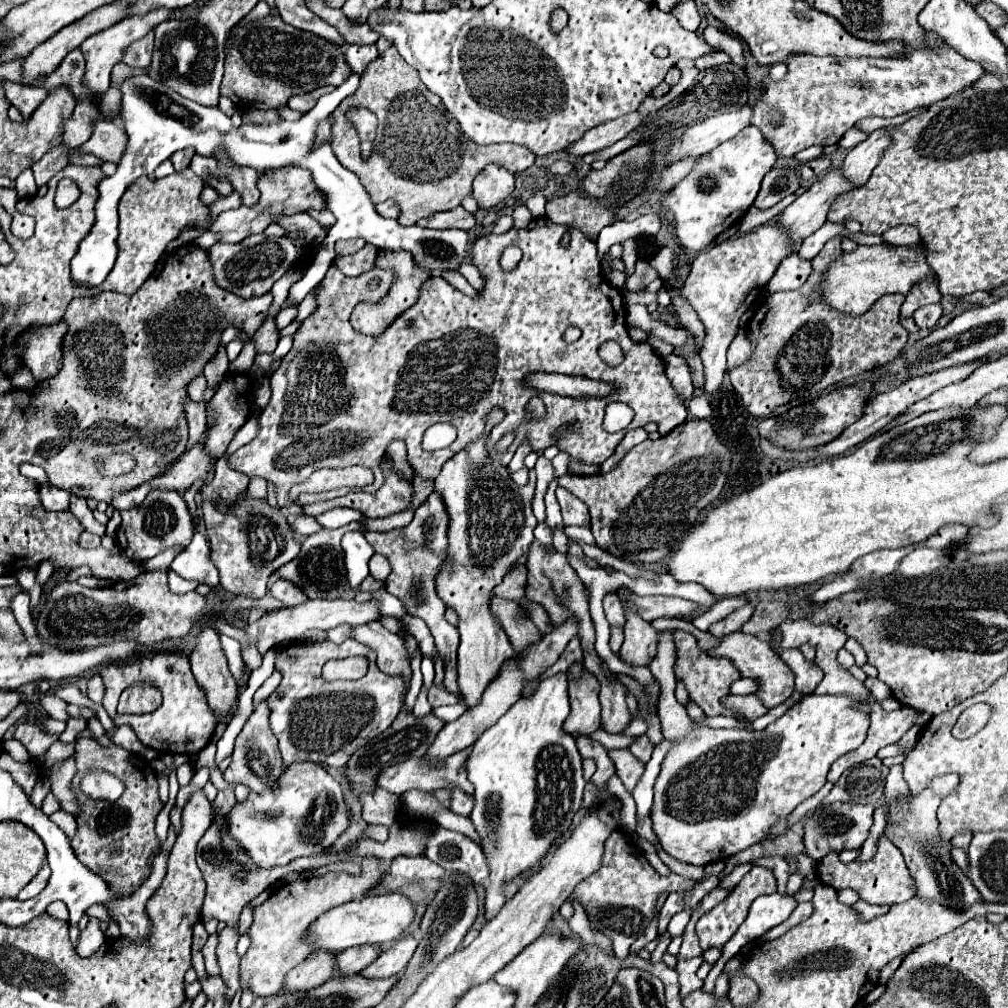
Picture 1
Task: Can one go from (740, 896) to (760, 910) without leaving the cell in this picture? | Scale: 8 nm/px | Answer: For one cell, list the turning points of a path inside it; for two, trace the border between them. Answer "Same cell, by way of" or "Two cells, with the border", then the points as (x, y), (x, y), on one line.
Two cells, with the border (722, 951), (724, 951), (731, 937), (735, 935), (741, 923), (747, 918), (753, 901), (761, 895), (771, 895), (771, 893), (777, 892)

